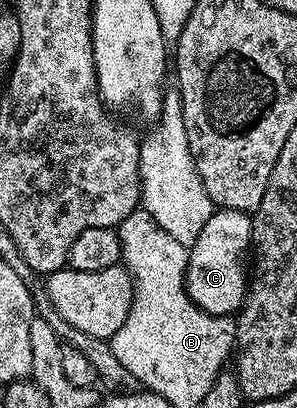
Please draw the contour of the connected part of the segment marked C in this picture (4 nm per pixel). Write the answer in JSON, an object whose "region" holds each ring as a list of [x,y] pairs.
{"region":[[[217,209],[189,249],[186,293],[197,307],[213,316],[236,314],[245,301],[252,246],[252,218],[243,212]]]}

